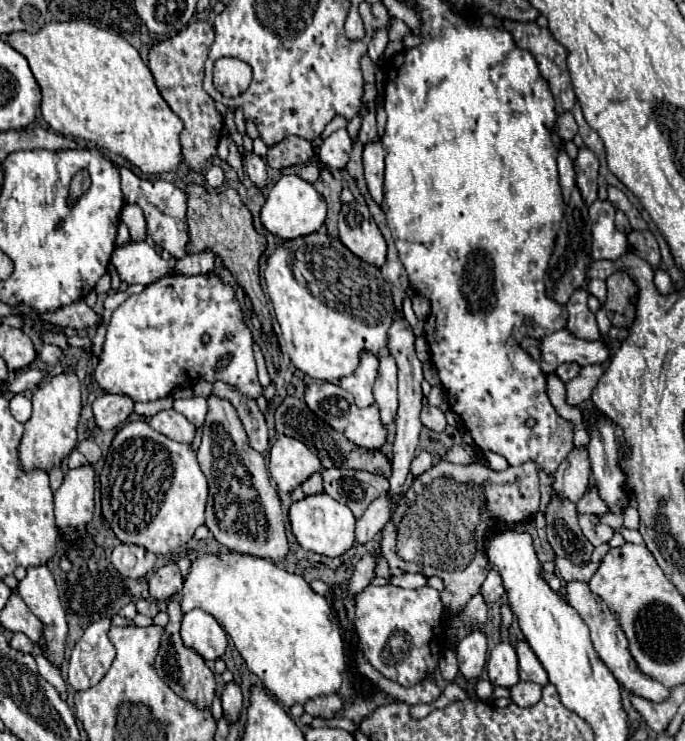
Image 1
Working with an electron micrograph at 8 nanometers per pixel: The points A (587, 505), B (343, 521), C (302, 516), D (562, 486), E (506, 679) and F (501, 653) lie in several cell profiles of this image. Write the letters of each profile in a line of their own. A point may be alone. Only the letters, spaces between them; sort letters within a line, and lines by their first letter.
A
B C
D
E F

